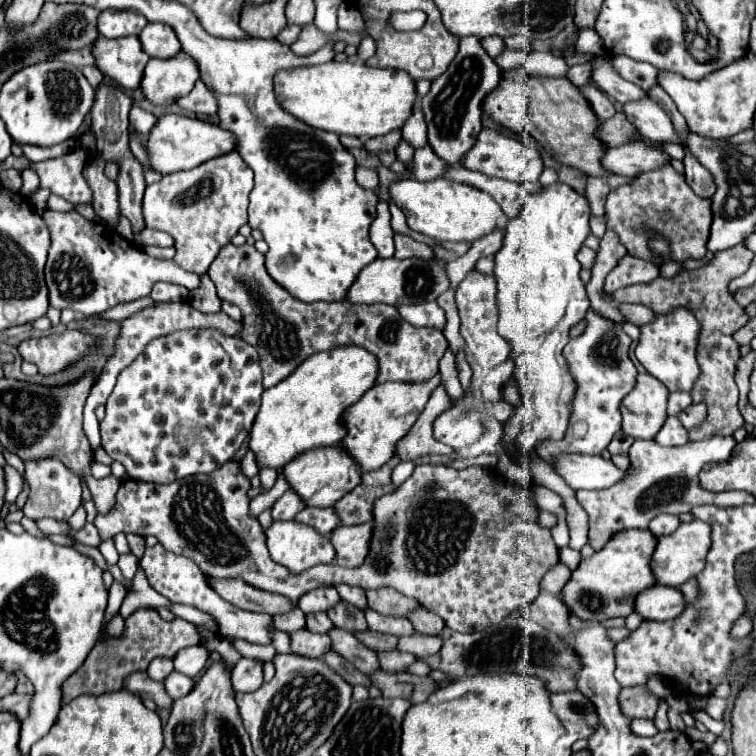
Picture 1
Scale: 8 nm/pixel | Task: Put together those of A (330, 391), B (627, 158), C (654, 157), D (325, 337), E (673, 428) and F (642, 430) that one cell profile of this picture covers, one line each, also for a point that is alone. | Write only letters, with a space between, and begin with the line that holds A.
A
B C
D
E
F

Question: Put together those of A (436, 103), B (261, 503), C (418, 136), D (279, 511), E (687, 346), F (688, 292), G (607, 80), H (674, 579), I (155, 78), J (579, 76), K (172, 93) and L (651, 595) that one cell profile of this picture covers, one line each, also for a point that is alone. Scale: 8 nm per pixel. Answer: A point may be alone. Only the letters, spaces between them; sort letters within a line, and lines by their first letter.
A
B
C
D
E
F
G
H
I K
J
L

